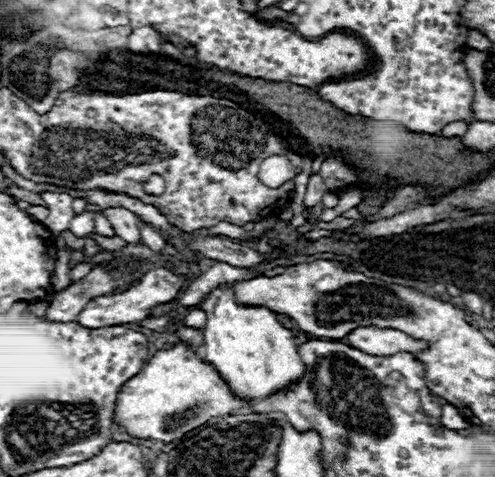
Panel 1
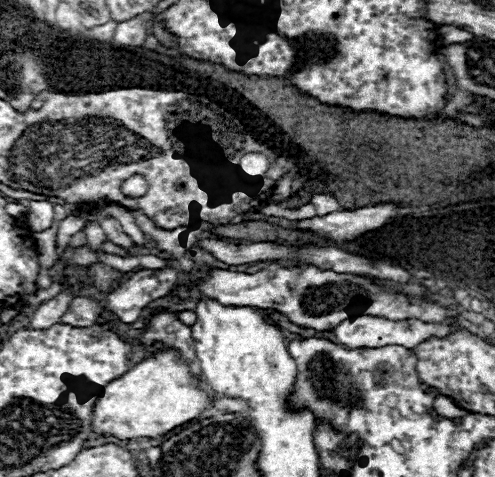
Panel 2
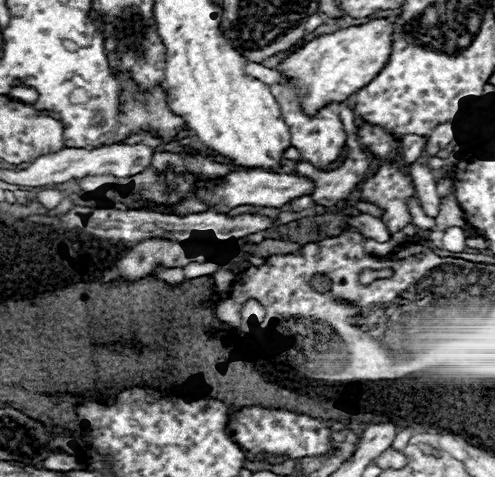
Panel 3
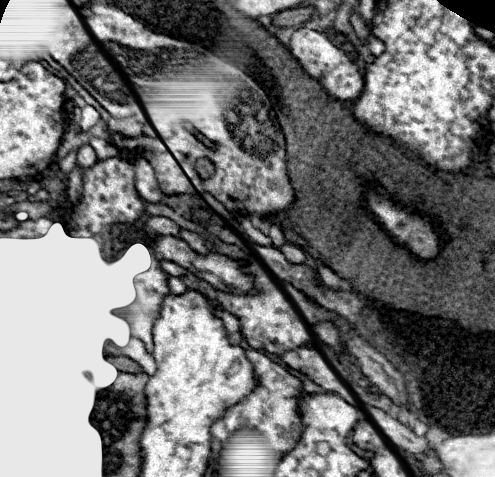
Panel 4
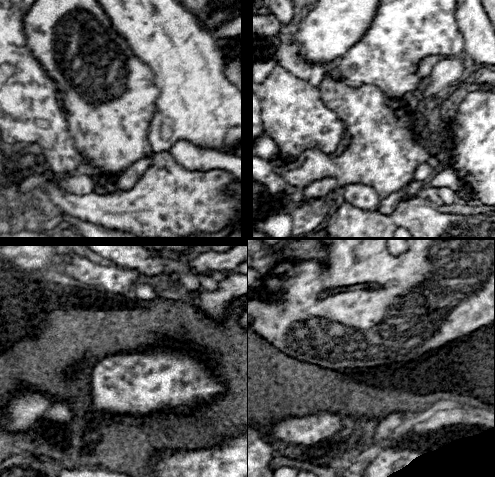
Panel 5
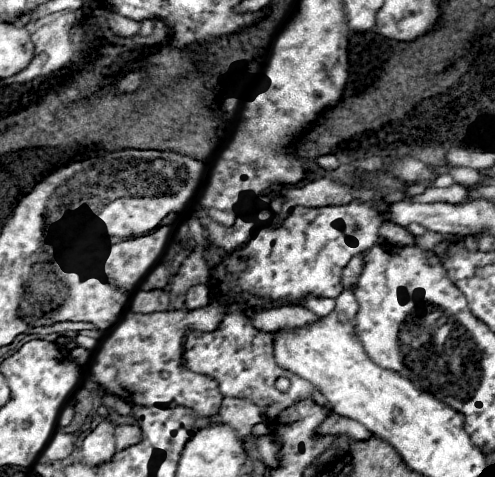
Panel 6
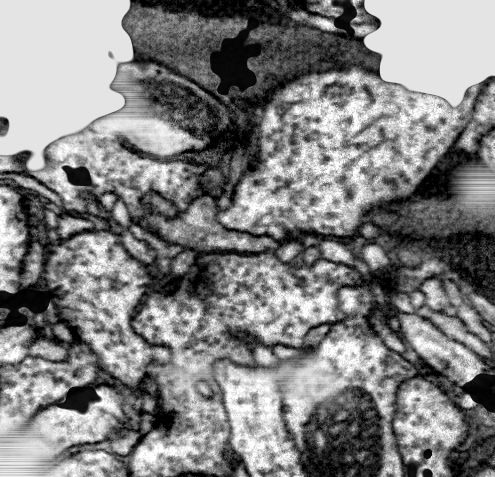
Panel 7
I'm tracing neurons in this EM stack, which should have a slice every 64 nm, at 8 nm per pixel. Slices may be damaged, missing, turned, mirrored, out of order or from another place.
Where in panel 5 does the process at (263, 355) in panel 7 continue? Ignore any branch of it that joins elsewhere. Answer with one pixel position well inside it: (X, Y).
(264, 148)

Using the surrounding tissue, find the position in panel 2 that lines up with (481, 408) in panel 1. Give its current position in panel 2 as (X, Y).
(469, 397)

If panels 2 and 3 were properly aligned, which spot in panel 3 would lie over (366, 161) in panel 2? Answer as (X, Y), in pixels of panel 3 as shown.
(138, 328)

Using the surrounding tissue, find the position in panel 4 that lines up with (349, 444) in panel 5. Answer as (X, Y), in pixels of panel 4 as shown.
(310, 17)

